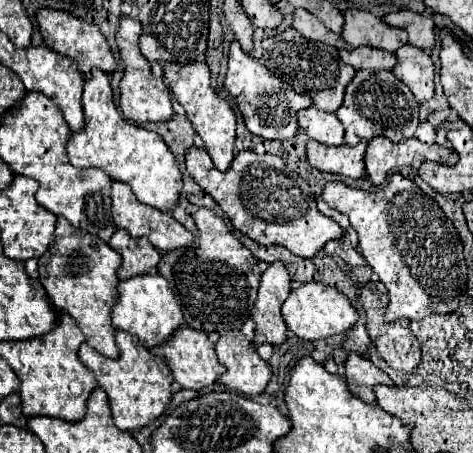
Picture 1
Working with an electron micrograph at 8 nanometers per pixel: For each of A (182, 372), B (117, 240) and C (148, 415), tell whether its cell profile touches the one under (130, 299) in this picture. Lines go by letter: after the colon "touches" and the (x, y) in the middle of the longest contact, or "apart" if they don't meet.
A: touches (171, 337)
B: touches (137, 275)
C: touches (136, 338)

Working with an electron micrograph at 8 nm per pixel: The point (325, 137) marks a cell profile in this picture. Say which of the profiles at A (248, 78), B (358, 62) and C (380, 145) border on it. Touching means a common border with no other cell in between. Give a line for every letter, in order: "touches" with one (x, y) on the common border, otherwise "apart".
A: touches (297, 118)
B: apart
C: apart

